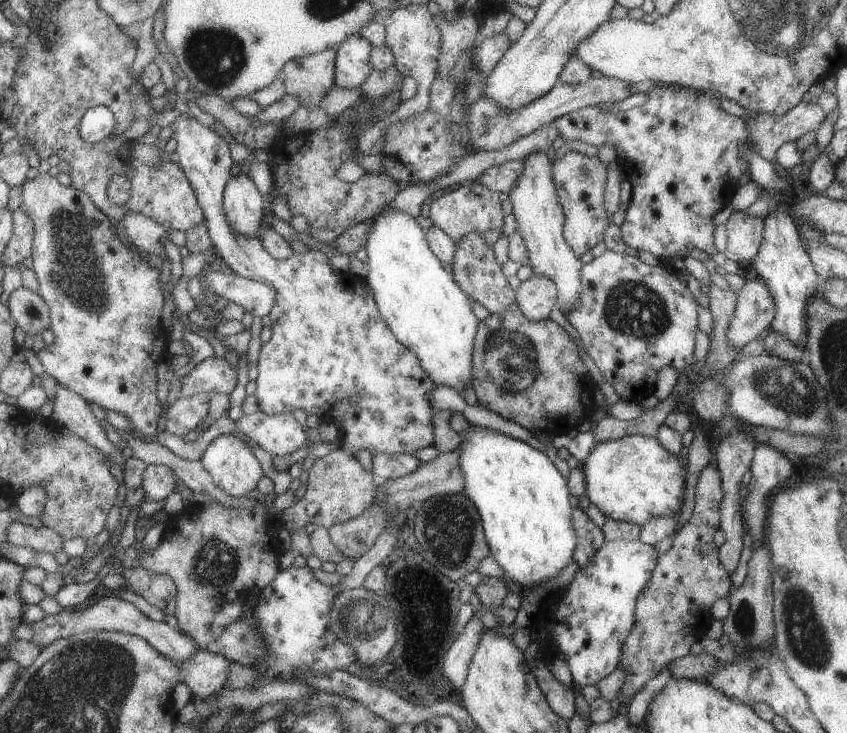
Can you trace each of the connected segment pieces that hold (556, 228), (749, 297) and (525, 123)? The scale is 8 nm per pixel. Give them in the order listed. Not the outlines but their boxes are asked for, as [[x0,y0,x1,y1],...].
[[508,151,583,314],[725,278,774,348],[466,75,629,151]]

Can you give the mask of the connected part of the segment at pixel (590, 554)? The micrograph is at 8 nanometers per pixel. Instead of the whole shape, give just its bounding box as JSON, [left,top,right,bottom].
[572,508,606,568]

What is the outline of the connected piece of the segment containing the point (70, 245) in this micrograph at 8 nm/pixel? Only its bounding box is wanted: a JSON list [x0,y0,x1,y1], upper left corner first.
[20,173,171,437]

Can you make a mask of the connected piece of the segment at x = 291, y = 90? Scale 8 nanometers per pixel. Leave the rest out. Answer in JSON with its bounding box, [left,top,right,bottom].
[278,48,335,108]

